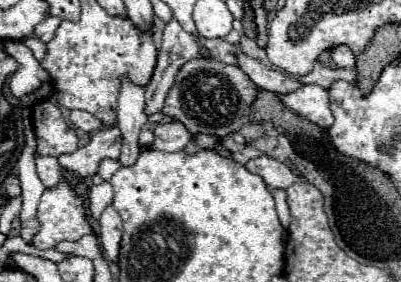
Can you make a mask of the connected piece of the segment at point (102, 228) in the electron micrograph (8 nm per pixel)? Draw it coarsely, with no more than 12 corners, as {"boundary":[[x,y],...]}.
{"boundary":[[109,205],[99,217],[99,241],[107,259],[117,263],[121,217]]}

